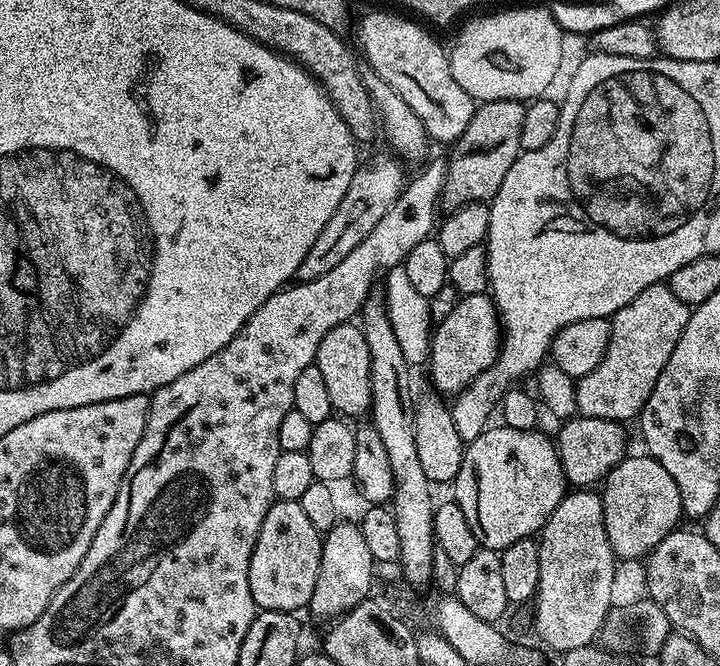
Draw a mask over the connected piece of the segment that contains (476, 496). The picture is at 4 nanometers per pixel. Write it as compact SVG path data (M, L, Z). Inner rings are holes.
M503 426L488 428L481 436L467 441L454 487L454 503L460 507L462 514L466 514L466 522L474 525L479 543L483 547L497 550L502 550L519 540L535 537L548 521L548 515L566 495L564 471L553 441L549 437L547 440L540 430L526 432Z

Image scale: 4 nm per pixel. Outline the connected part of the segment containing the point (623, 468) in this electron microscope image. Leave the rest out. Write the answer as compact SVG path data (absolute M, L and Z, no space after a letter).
M628 454L614 465L603 481L602 499L606 534L621 561L643 557L666 533L677 527L679 520L676 519L682 516L682 498L674 478L647 454Z

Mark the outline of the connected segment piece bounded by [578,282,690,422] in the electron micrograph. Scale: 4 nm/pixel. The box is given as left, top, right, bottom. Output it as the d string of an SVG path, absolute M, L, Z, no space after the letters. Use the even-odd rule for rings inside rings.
M667 283L652 284L642 290L626 306L622 306L611 316L612 338L608 344L607 354L588 376L578 380L578 412L581 416L606 418L617 422L635 421L644 404L654 390L656 380L662 374L666 362L670 362L670 354L674 354L674 346L678 346L678 338L682 338L682 330L686 330L686 322L690 315L689 305L684 304Z

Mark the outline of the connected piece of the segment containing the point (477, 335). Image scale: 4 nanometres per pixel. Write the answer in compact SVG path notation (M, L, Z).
M473 294L457 299L454 310L435 325L432 347L426 361L426 369L432 375L432 384L449 398L455 397L472 381L481 379L484 371L491 369L498 355L498 340L492 337L498 317L494 311L491 295Z

